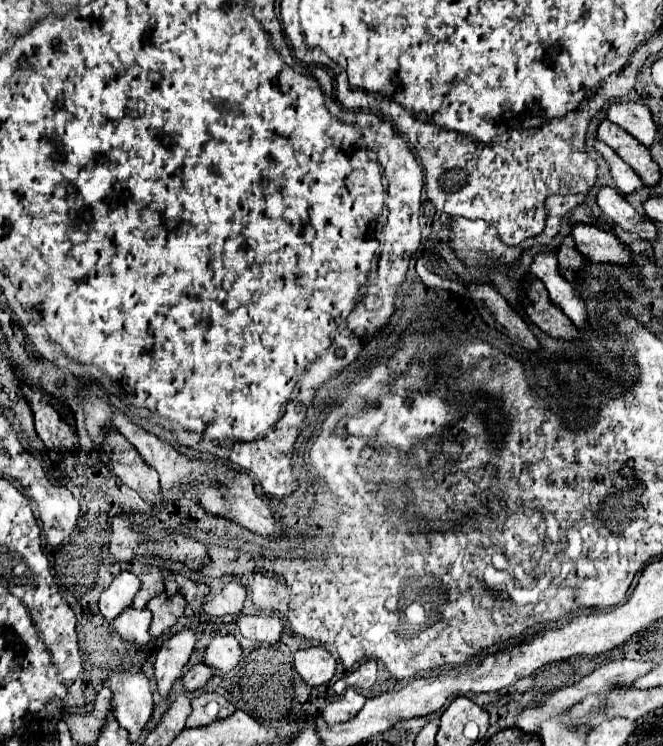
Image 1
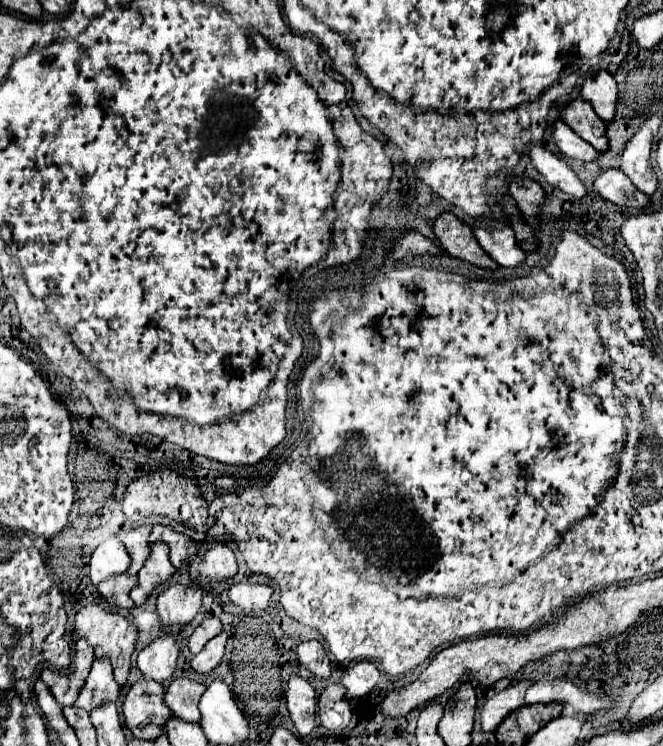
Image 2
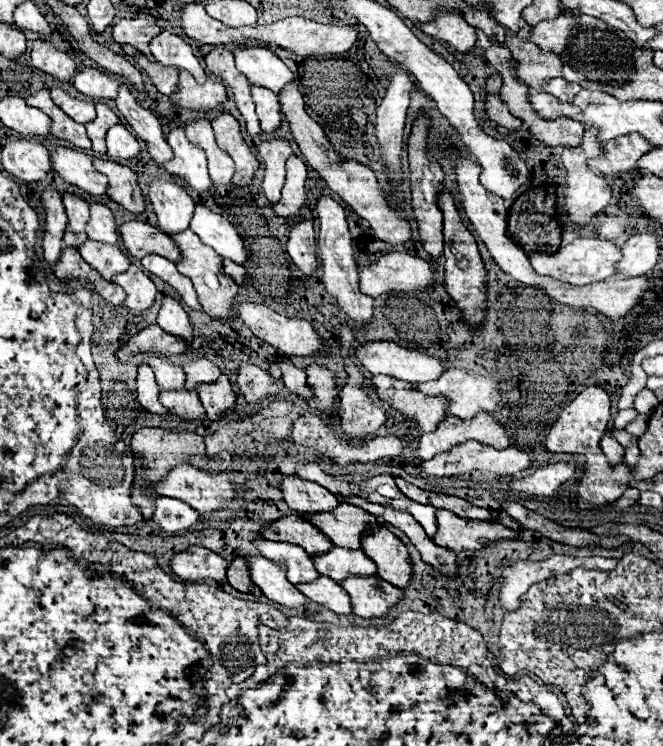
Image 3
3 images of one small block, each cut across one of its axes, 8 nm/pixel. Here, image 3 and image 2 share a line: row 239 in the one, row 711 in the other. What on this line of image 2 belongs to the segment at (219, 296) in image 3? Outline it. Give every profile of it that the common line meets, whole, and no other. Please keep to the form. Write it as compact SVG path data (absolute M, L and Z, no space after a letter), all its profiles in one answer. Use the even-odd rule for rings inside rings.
M186 676L174 678L164 694L164 704L180 718L188 722L198 722L200 712L198 712L198 700L200 692L204 692L204 684L194 682Z

